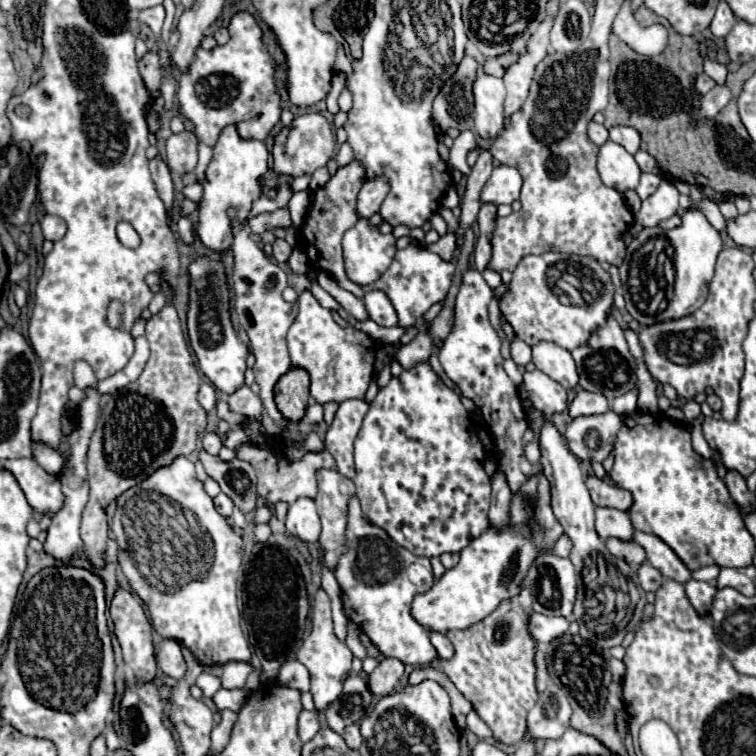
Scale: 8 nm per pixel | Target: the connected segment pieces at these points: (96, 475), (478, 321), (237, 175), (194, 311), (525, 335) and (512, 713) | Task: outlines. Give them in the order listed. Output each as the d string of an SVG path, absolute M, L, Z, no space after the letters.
M161 279L161 291L165 295L165 305L157 315L147 319L145 331L151 357L139 379L111 395L103 405L89 445L87 465L91 495L83 511L81 539L95 567L103 567L101 553L107 545L105 507L127 489L145 481L159 467L171 465L181 455L191 455L207 425L207 413L197 401L201 377L181 331L177 309L173 305L173 287L165 279Z
M467 269L463 273L463 283L455 303L455 325L453 325L455 329L443 341L443 347L439 351L439 361L445 375L459 385L463 397L469 397L481 409L483 419L487 421L495 437L497 449L501 451L503 457L507 457L499 461L499 467L503 467L503 473L507 475L507 483L515 493L519 491L523 479L527 479L527 475L533 475L533 465L525 459L523 441L521 441L525 429L529 427L529 421L521 405L517 387L511 383L511 379L501 367L503 365L503 357L499 353L501 341L487 317L487 305L491 299L493 299L493 291L485 283L481 273L477 269Z
M227 125L217 145L213 147L213 159L205 171L203 185L203 199L197 203L199 211L199 223L195 225L197 239L213 253L225 255L233 245L233 227L229 209L237 211L237 219L241 225L247 225L249 211L253 201L257 201L263 195L263 179L269 173L269 153L263 141L259 139L243 139L237 133L235 125Z
M201 257L189 265L191 273L191 299L189 299L189 339L199 359L203 375L225 395L233 395L245 385L245 357L247 347L237 339L229 319L229 287L223 273L223 263L217 259Z
M543 253L543 255L527 255L521 259L517 269L513 271L513 279L509 283L507 293L501 297L499 307L503 317L513 325L513 331L527 345L537 345L541 341L551 341L567 351L587 343L591 331L605 323L605 317L613 303L615 287L609 281L609 273L601 269L601 265L591 257L567 255L567 253Z
M503 603L483 623L467 631L449 631L447 637L455 647L455 655L441 661L441 671L471 701L475 713L491 727L497 741L519 743L525 737L527 711L539 699L535 641L527 631L525 619L512 609L511 603Z

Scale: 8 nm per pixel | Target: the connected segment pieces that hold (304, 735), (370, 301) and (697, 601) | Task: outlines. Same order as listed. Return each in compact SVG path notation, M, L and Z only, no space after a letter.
M301 711L301 715L299 715L299 739L303 743L307 743L313 739L313 735L317 731L319 731L317 713L315 711Z
M369 291L363 297L365 309L369 313L369 319L373 319L381 327L395 327L397 325L397 313L389 301L389 297L383 291Z
M691 579L685 583L685 591L687 591L687 597L689 597L691 605L695 607L695 611L699 611L699 615L707 615L711 609L713 597L717 593L717 587L711 583L705 583L705 581Z

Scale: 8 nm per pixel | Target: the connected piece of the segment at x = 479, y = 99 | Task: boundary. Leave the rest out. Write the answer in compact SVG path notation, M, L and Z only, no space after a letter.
M479 69L473 83L473 95L475 95L475 111L473 111L475 131L483 139L495 139L495 135L499 135L505 123L503 79L491 77Z

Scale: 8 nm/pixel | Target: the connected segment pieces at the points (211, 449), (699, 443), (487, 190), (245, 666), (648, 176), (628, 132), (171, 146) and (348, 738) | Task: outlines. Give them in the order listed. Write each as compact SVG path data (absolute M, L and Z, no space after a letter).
M205 433L205 435L203 435L203 449L205 449L207 453L219 455L221 447L223 447L223 441L221 441L221 437L219 437L217 433Z
M695 419L691 423L691 429L693 429L693 449L707 461L713 461L715 463L715 451L707 445L705 437L703 437L703 431L701 431L701 421Z
M495 167L489 181L485 183L479 199L481 203L493 203L495 207L499 205L511 205L513 201L519 199L523 187L523 179L515 167Z
M227 663L227 667L223 667L223 673L221 673L223 688L241 689L251 671L253 667L249 663Z
M643 173L641 175L641 183L637 185L637 195L641 197L641 199L647 199L657 187L659 187L659 183L661 183L661 175L655 175L655 173Z
M617 125L617 127L613 127L613 129L609 131L609 137L611 137L615 143L623 145L627 151L631 151L631 155L635 155L635 153L639 151L639 147L641 147L639 133L635 131L633 127L629 127L629 125Z
M181 131L167 139L167 165L173 173L189 173L197 165L197 147L199 141L195 133Z
M359 725L347 727L347 731L343 731L343 739L345 739L347 747L359 749L363 745L363 737L361 737L361 731L359 731Z

